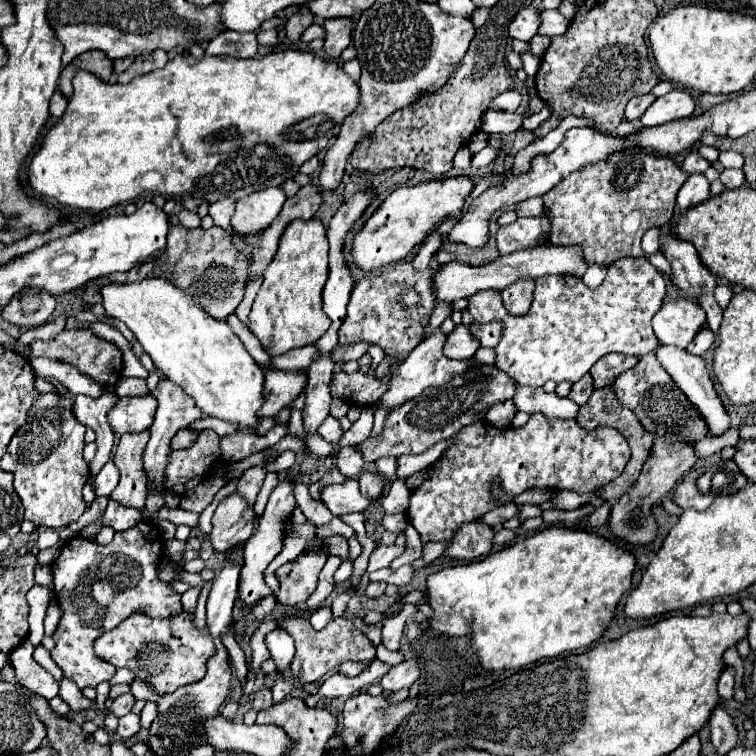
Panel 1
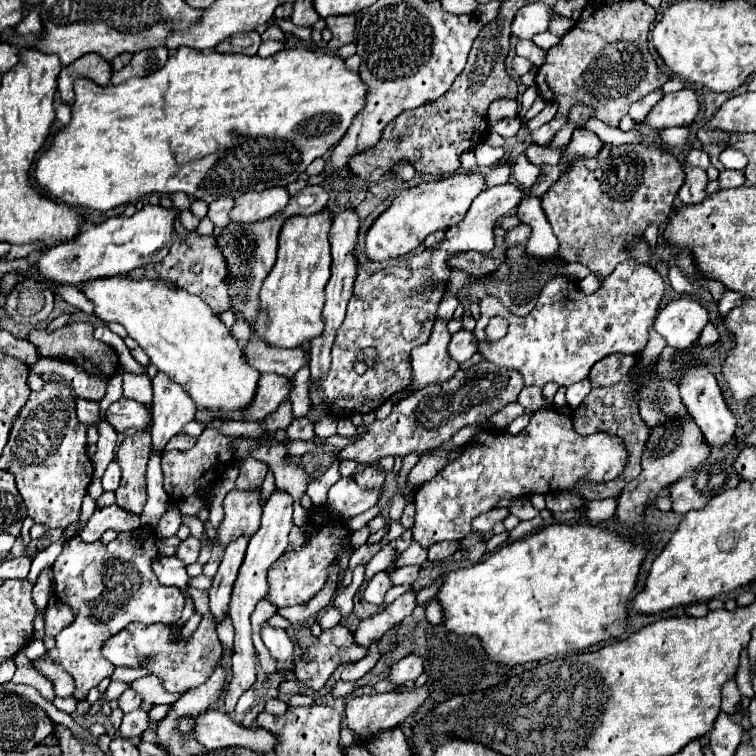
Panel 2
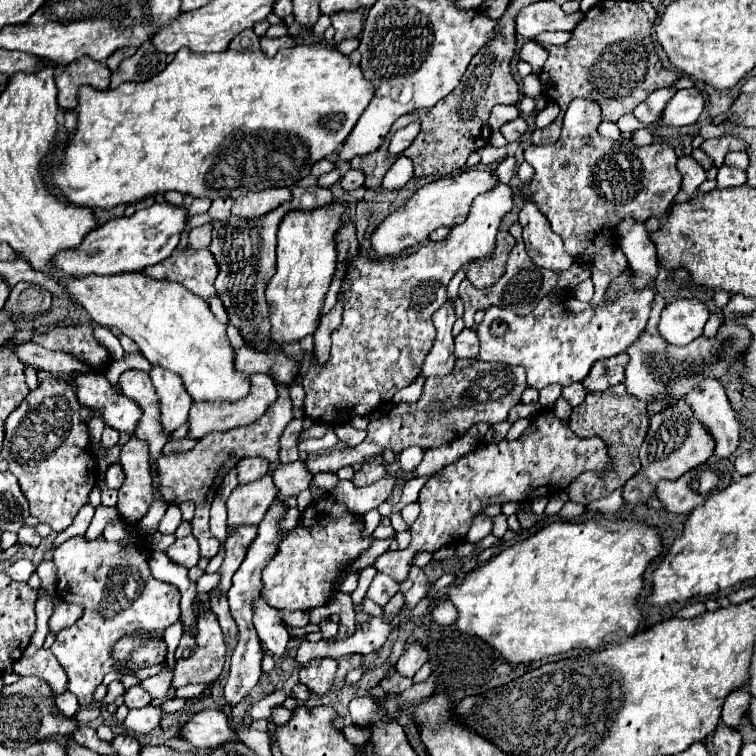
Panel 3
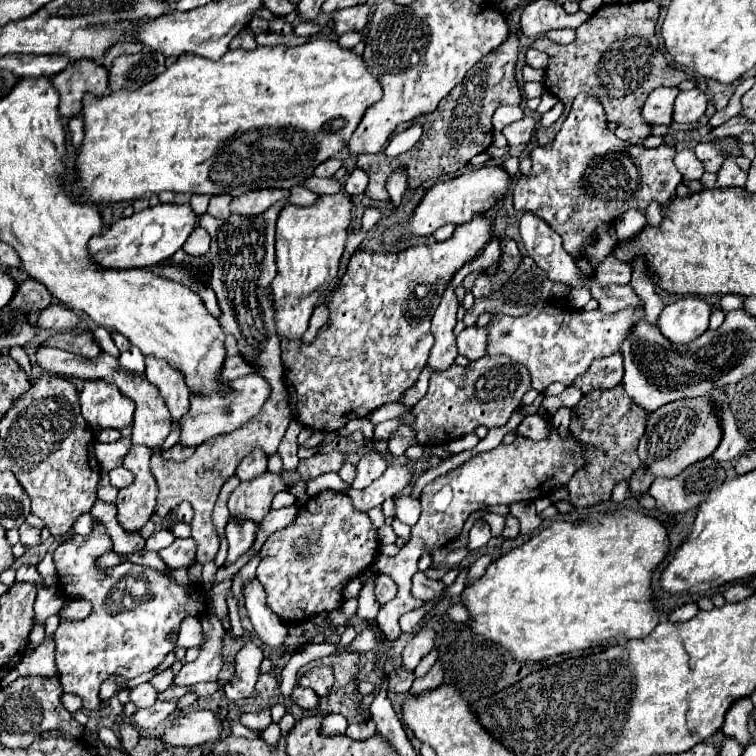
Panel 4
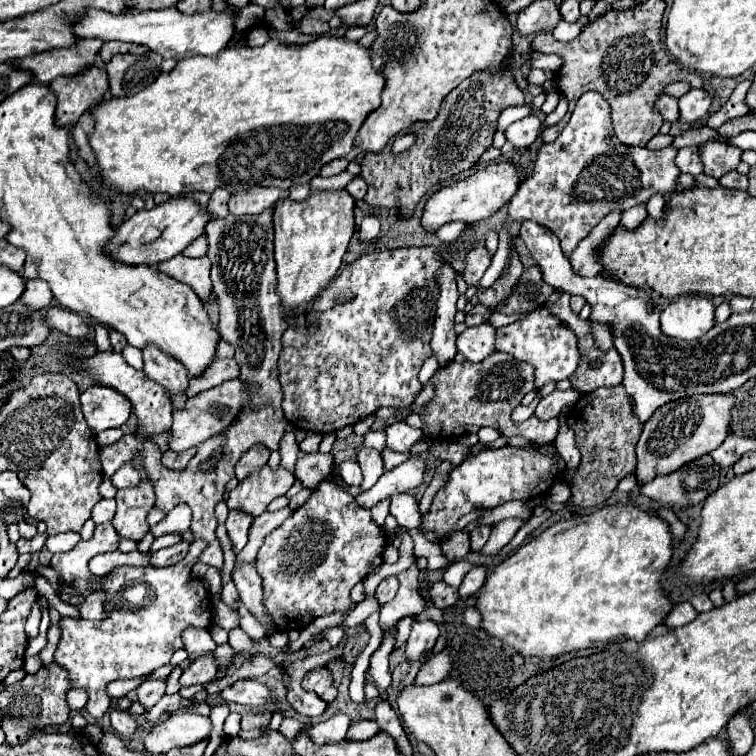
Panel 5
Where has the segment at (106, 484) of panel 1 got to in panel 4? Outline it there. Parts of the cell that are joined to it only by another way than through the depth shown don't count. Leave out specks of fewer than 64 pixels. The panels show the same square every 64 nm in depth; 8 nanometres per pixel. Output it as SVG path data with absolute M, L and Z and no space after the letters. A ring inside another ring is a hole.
M124 466L120 468L114 468L110 472L110 484L116 486L116 488L124 488L124 486L130 486L134 482L134 474L130 470L126 470Z

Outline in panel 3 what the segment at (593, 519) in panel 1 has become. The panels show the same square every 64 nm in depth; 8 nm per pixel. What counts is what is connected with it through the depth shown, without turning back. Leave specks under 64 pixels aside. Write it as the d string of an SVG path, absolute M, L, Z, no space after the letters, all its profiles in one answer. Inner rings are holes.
M616 488L616 490L612 492L612 496L606 496L604 500L598 500L598 502L596 502L596 510L604 512L604 514L614 514L614 512L622 506L622 502L624 502L624 498L622 498L622 488Z

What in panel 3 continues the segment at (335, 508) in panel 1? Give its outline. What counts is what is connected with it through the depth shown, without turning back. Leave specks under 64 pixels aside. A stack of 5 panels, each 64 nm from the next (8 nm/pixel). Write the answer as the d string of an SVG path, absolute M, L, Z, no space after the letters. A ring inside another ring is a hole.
M388 472L384 478L372 482L364 488L352 486L350 480L340 480L340 484L332 490L332 496L336 496L336 500L344 502L350 508L350 512L364 516L368 510L378 508L384 500L388 500L388 496L398 486L398 482L400 482L400 478L394 472Z

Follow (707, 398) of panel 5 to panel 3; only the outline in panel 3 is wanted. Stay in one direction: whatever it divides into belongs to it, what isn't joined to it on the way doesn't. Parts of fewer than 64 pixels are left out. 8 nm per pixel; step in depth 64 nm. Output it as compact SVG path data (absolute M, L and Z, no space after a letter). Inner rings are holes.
M676 400L676 404L670 404L662 412L650 416L650 428L640 448L640 462L642 468L624 484L624 502L628 506L634 506L642 500L648 500L654 496L656 482L662 478L680 478L684 472L692 470L694 466L706 462L714 452L714 438L712 434L696 420L694 412L690 410L684 400Z

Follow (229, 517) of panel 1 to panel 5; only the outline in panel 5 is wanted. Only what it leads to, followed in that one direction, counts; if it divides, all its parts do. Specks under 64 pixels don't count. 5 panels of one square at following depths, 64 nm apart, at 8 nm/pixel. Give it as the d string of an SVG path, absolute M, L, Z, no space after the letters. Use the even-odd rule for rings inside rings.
M266 464L230 492L228 508L240 508L252 516L260 516L274 498L284 496L290 490L294 480L294 474L284 466L270 468Z

